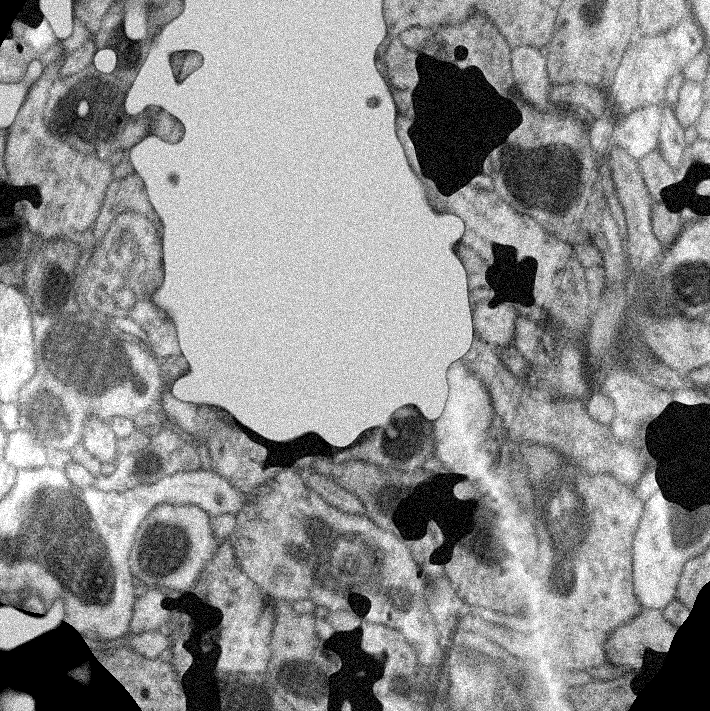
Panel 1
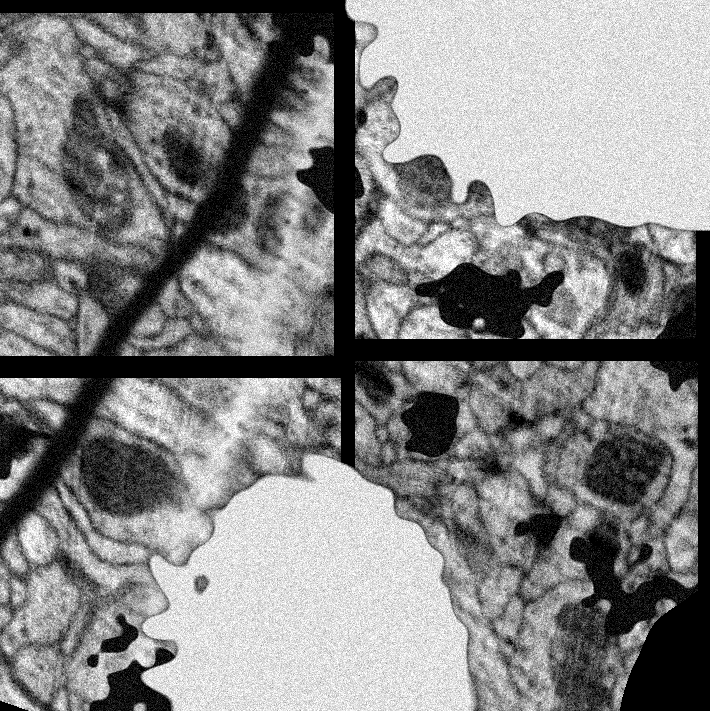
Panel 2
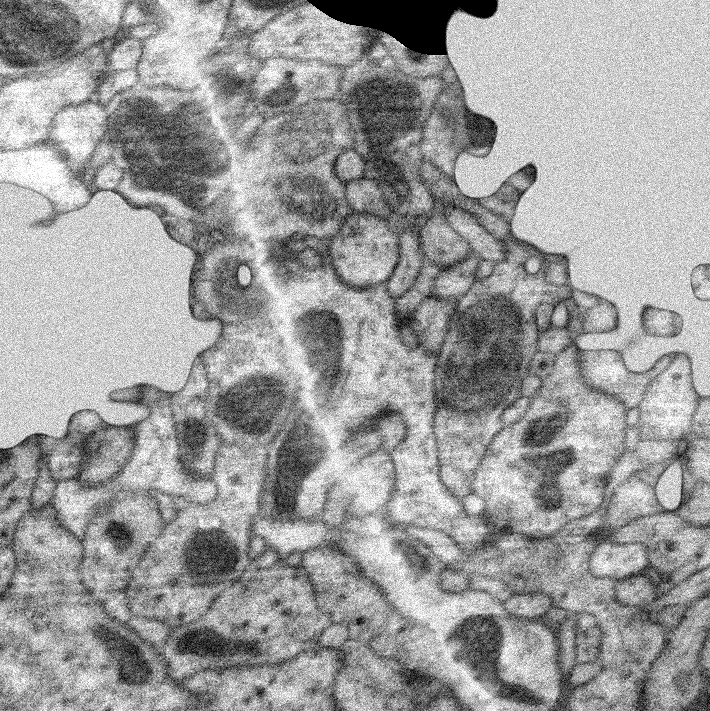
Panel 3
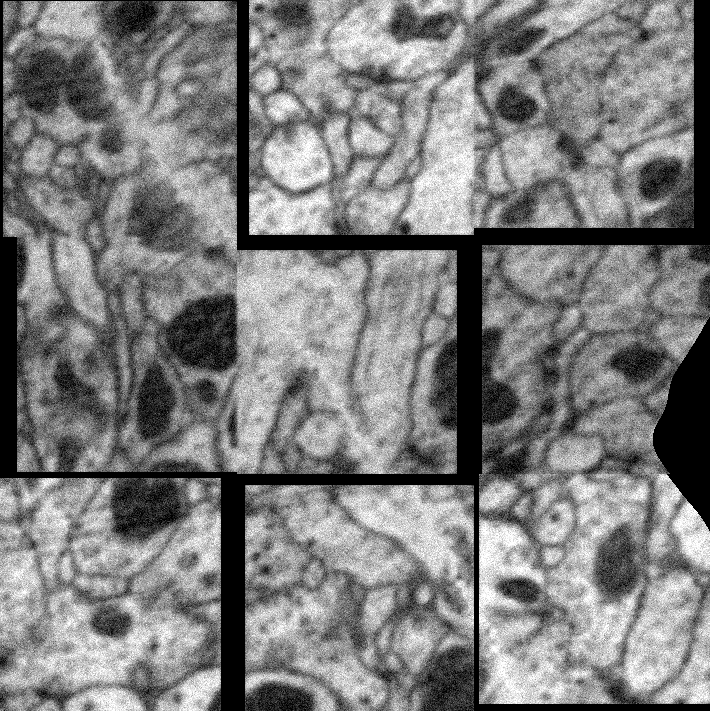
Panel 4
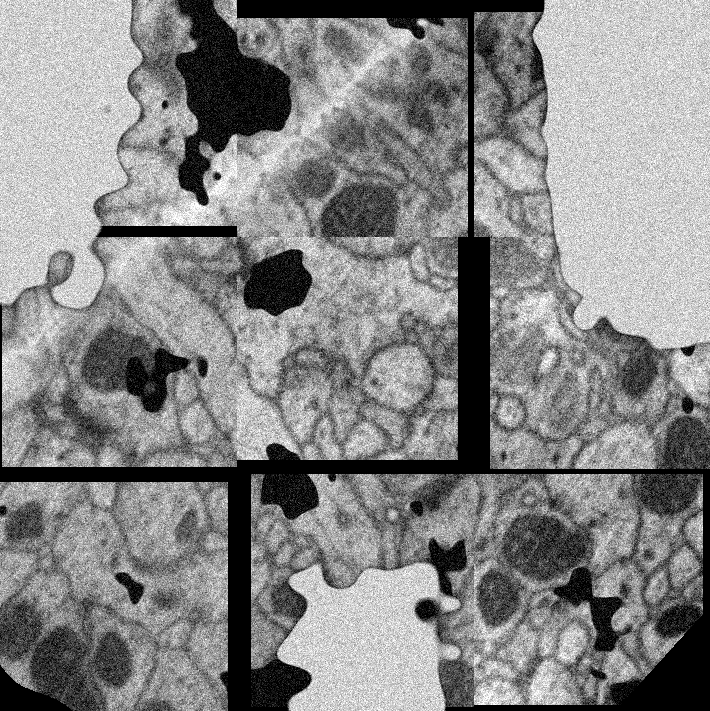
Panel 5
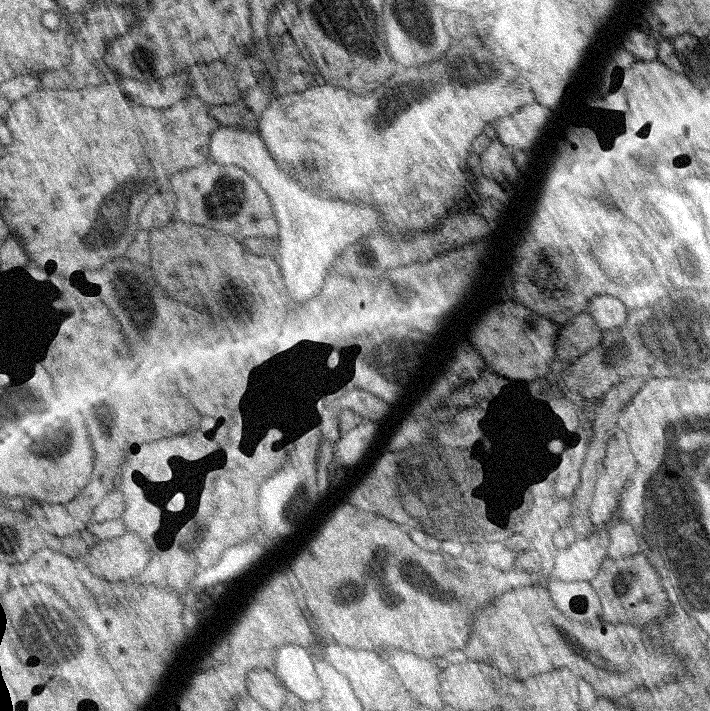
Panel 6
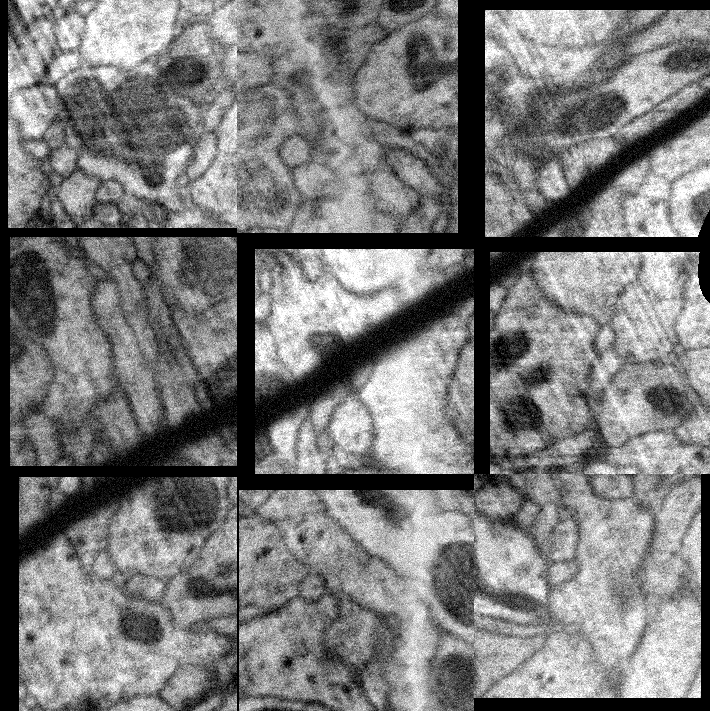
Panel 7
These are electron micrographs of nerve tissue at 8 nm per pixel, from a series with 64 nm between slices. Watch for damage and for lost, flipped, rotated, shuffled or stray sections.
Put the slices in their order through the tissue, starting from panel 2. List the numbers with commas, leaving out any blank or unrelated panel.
2, 1, 5, 4, 7, 3, 6

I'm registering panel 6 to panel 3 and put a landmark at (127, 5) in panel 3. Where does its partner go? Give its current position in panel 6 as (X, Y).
(690, 37)

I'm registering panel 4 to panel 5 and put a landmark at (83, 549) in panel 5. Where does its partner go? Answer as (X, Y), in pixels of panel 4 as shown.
(621, 297)

